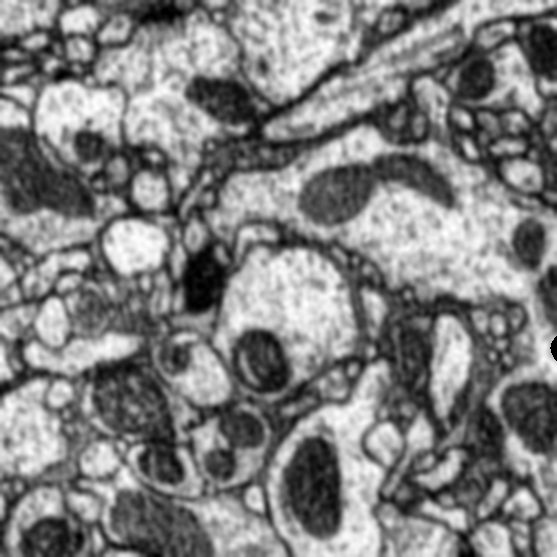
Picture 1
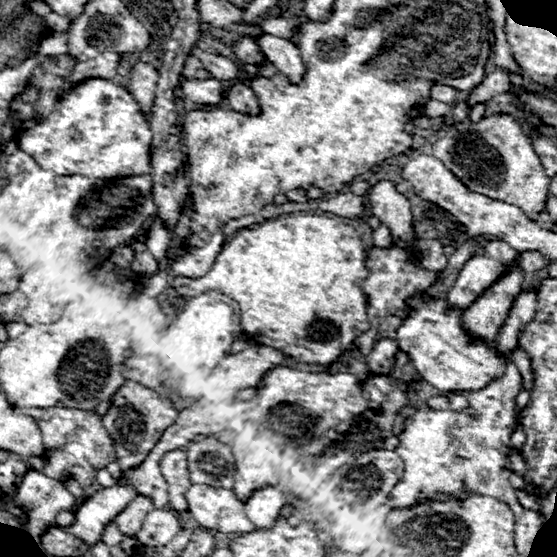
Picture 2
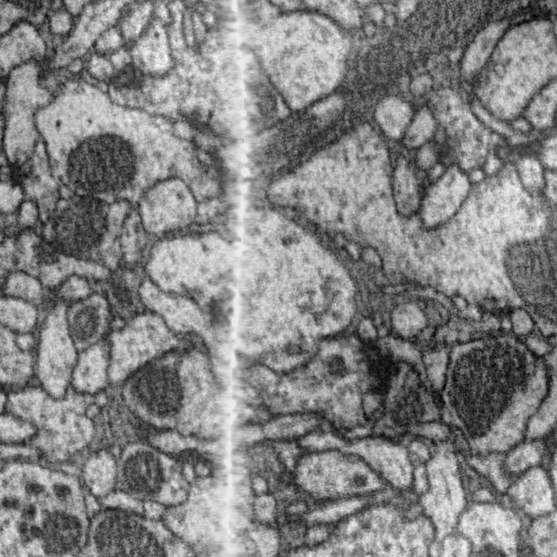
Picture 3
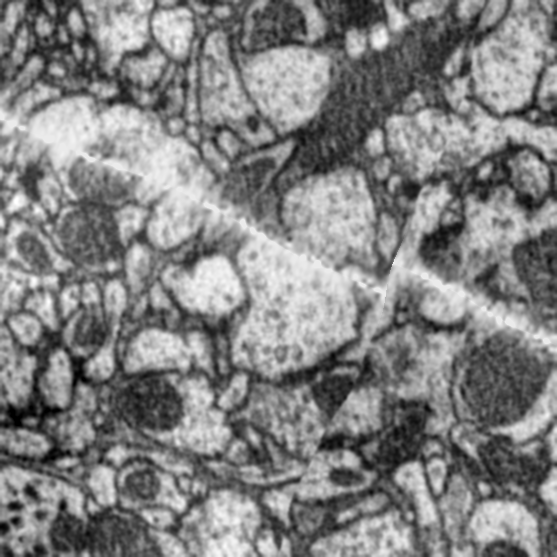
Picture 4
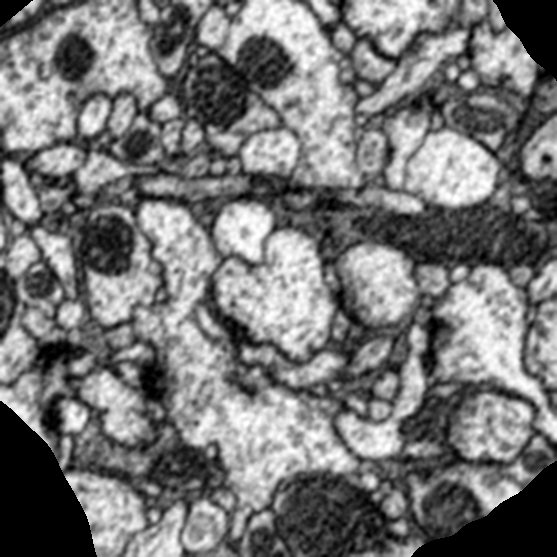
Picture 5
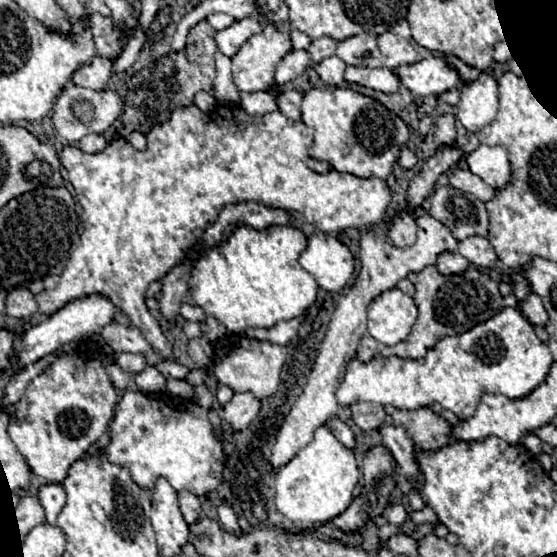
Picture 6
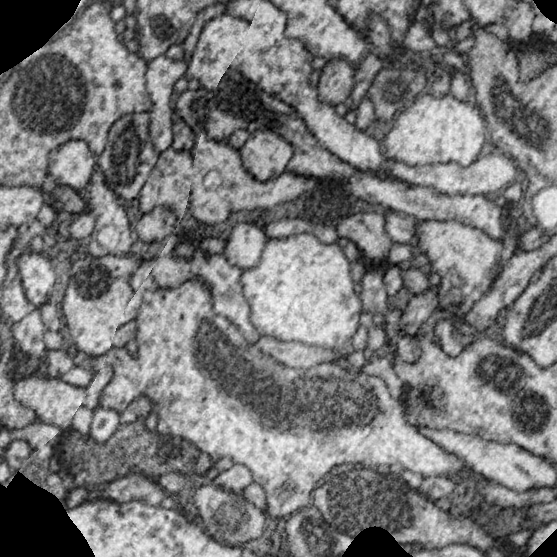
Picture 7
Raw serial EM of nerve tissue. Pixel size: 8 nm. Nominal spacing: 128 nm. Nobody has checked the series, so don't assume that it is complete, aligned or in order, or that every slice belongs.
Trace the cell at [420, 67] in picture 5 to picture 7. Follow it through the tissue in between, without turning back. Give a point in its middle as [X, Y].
[366, 111]

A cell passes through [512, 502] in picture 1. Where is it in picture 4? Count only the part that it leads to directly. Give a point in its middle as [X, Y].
[556, 492]

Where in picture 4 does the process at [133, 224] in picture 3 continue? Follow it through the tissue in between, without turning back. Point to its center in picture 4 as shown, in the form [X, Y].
[137, 265]

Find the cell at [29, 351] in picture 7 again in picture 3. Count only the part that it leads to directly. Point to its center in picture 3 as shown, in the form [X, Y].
[148, 475]

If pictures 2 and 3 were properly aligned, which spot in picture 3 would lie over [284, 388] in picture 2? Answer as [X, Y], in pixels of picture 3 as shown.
[188, 361]

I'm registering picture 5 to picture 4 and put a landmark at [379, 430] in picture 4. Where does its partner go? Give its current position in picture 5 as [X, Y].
[204, 447]

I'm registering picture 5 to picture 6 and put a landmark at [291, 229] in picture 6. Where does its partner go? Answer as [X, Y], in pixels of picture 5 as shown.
[228, 286]

